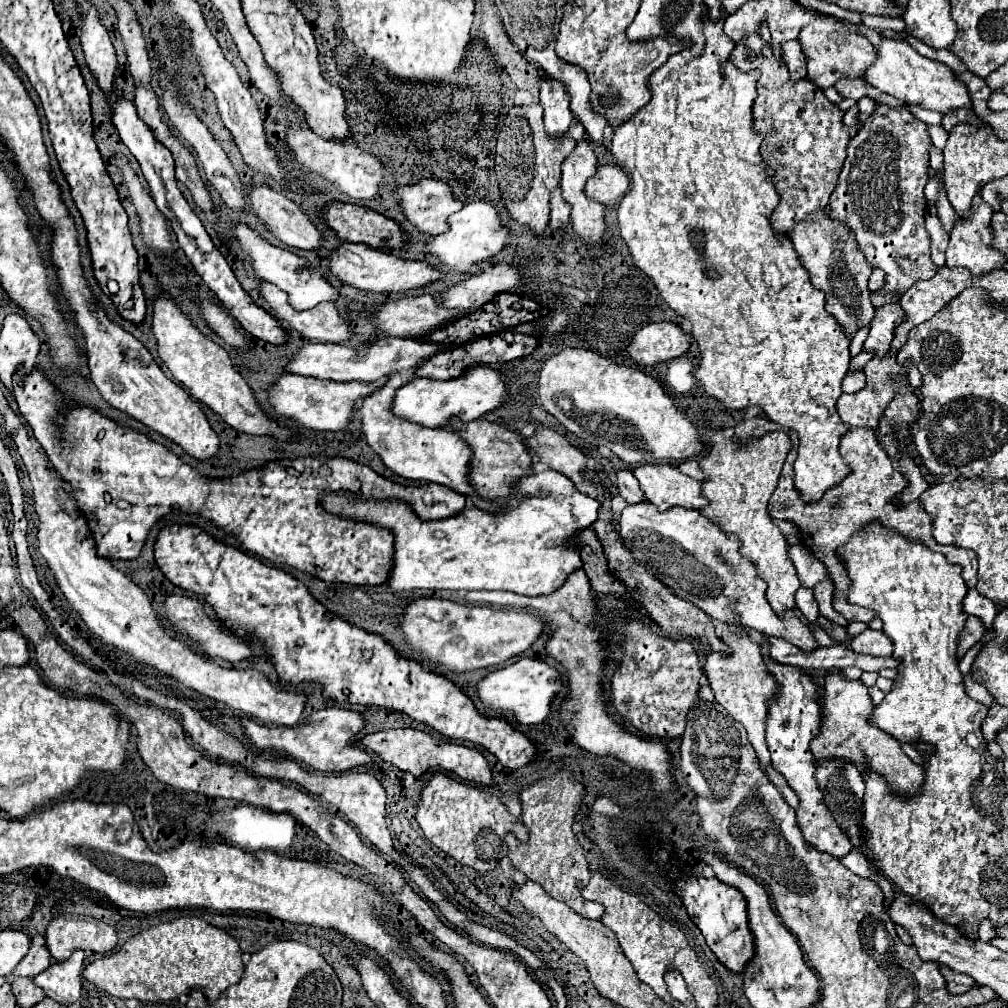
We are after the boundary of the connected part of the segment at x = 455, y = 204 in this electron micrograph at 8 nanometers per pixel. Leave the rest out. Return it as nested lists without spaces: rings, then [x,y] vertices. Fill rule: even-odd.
[[[421,180],[415,186],[401,186],[393,194],[405,212],[405,218],[419,230],[437,236],[447,232],[447,218],[463,208],[451,188],[441,180]]]

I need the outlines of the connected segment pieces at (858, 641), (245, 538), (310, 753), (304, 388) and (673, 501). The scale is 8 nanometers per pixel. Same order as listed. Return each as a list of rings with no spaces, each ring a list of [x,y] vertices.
[[[867,628],[857,638],[853,638],[851,646],[855,652],[871,654],[871,656],[891,656],[893,654],[891,640],[883,632],[877,632],[871,628]]]
[[[33,370],[31,374],[23,374],[21,378],[23,386],[15,386],[15,400],[19,406],[21,416],[25,422],[33,428],[37,442],[45,448],[51,464],[55,470],[67,480],[73,488],[73,496],[79,504],[79,508],[85,512],[89,530],[97,542],[97,550],[105,558],[123,558],[123,560],[135,560],[145,544],[149,528],[165,514],[183,510],[183,512],[197,512],[209,520],[213,520],[219,528],[233,532],[241,544],[271,560],[277,564],[287,564],[291,568],[297,568],[301,572],[313,574],[321,578],[323,582],[345,582],[345,584],[385,584],[389,580],[389,572],[393,568],[393,534],[391,530],[371,524],[371,522],[359,522],[359,520],[347,520],[343,516],[333,516],[321,508],[323,494],[335,492],[335,494],[357,494],[367,500],[401,500],[415,510],[415,514],[421,520],[443,520],[457,516],[465,508],[465,498],[457,492],[439,486],[439,484],[425,484],[425,486],[401,486],[395,484],[379,474],[375,474],[371,468],[361,466],[357,462],[345,460],[345,458],[331,458],[325,460],[331,474],[327,478],[319,478],[319,458],[297,458],[297,460],[285,460],[283,464],[269,462],[261,470],[251,470],[245,474],[239,474],[229,480],[207,480],[195,472],[195,468],[187,466],[171,454],[165,446],[151,442],[147,436],[123,428],[121,424],[101,416],[93,408],[85,406],[69,406],[67,414],[61,416],[61,400],[55,392],[53,384],[43,376],[43,372]]]
[[[325,708],[325,710],[313,712],[311,720],[305,720],[305,722],[297,724],[295,728],[263,726],[253,720],[243,720],[243,728],[255,748],[259,748],[259,750],[271,750],[271,748],[285,750],[295,760],[305,762],[307,766],[311,766],[317,772],[343,772],[343,770],[351,770],[351,768],[371,762],[369,752],[351,744],[351,738],[365,728],[363,716],[353,710]]]
[[[283,374],[269,390],[269,402],[277,414],[293,418],[295,422],[303,424],[305,428],[337,432],[337,430],[343,430],[353,420],[353,410],[363,402],[363,398],[371,396],[371,392],[375,392],[375,388],[381,388],[381,384],[385,384],[385,382],[387,382],[387,376],[381,380],[375,380],[371,384],[361,384],[361,382],[337,384],[331,380]]]
[[[645,464],[633,470],[641,484],[645,498],[665,512],[673,506],[701,510],[707,506],[707,498],[701,492],[701,482],[685,476],[671,464]]]

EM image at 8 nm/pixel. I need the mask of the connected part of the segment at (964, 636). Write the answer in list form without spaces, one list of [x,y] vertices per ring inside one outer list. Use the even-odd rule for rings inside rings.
[[[969,616],[969,618],[967,618],[967,624],[965,624],[963,632],[959,634],[959,648],[957,648],[957,658],[959,658],[959,660],[971,650],[973,644],[977,644],[977,642],[981,640],[983,630],[985,630],[985,628],[983,628],[983,624],[981,624],[979,618],[975,618],[975,616]]]

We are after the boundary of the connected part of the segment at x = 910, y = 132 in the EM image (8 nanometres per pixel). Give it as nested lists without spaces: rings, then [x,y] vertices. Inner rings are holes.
[[[877,104],[875,114],[867,118],[867,124],[849,142],[839,184],[829,200],[831,216],[849,226],[867,262],[885,272],[883,292],[903,294],[915,282],[933,278],[937,272],[931,262],[931,240],[923,220],[929,146],[927,124],[917,120],[907,106],[889,108]]]

